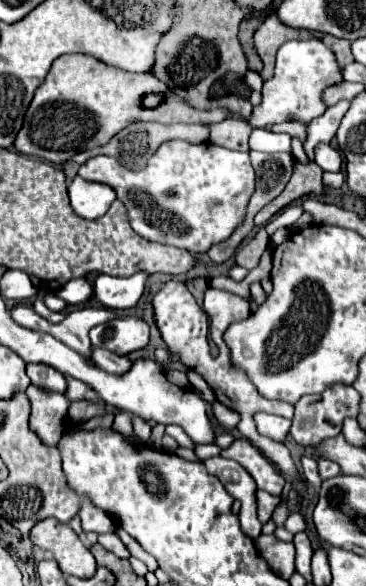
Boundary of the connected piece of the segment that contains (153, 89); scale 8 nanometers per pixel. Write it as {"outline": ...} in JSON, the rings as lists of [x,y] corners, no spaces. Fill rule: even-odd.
{"outline":[[[64,54],[54,60],[46,80],[38,86],[24,116],[24,126],[16,136],[16,150],[26,156],[44,158],[52,164],[62,164],[78,150],[90,150],[108,144],[112,136],[136,120],[156,120],[162,124],[216,124],[228,116],[230,110],[226,108],[192,108],[186,100],[178,100],[178,96],[152,74],[124,72],[122,68],[112,68],[88,54]],[[146,94],[164,94],[166,100],[158,108],[142,108],[142,98]]]}

